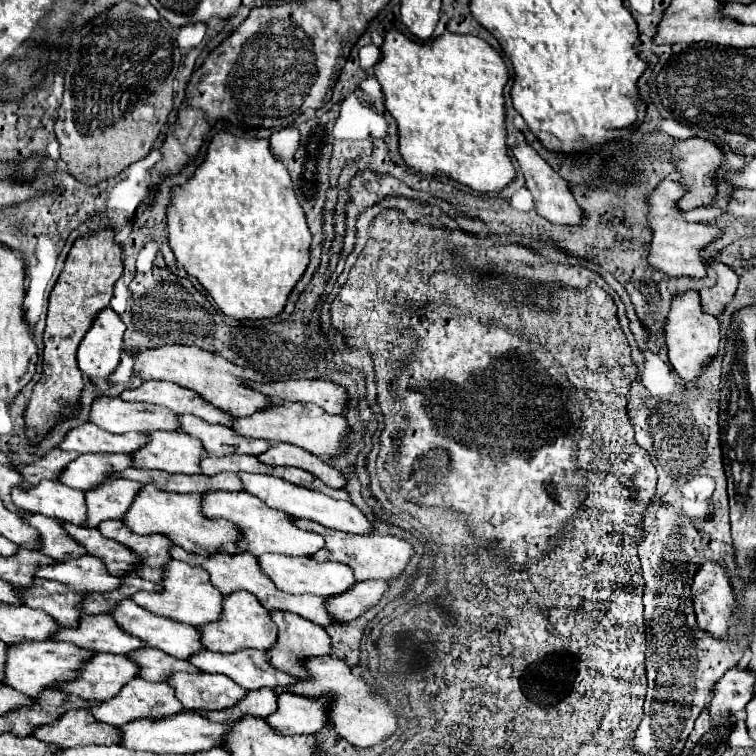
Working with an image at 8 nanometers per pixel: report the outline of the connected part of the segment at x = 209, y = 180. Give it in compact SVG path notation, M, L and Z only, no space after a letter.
M220 132L214 136L214 140L208 144L208 154L206 154L204 162L196 168L194 176L182 188L172 190L172 204L168 206L168 238L170 238L170 248L176 256L176 260L182 264L182 268L188 272L188 276L194 276L204 286L204 290L214 298L218 308L226 316L232 316L236 320L262 320L262 318L278 316L284 310L286 300L288 300L290 292L294 290L296 282L302 278L302 274L306 272L306 268L310 264L312 234L306 224L306 214L302 212L302 206L296 200L292 180L290 180L286 166L270 152L270 146L266 140L238 138L228 132Z

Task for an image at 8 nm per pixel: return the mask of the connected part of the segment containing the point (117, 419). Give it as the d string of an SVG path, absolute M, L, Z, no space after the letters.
M96 398L90 410L90 422L112 434L126 432L180 432L178 414L166 406L124 402L122 398Z

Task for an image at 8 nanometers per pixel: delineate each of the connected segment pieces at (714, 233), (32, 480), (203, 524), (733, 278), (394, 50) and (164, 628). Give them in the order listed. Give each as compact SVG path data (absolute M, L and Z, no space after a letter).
M670 178L662 180L662 184L650 194L650 214L648 224L652 228L652 246L648 262L650 266L662 270L668 276L690 276L690 278L706 278L706 264L700 252L716 242L724 232L710 222L688 222L682 218L678 210L678 200L686 194L686 188Z
M54 448L52 452L48 452L44 458L40 458L36 464L30 466L20 466L18 472L24 476L24 480L28 480L28 484L38 484L38 480L60 480L60 474L64 472L66 464L70 464L72 460L76 460L76 452L64 452L60 448Z
M146 484L144 490L138 492L130 510L126 512L124 524L136 534L164 534L176 546L184 548L190 554L198 554L198 556L210 556L214 552L226 552L226 554L234 556L234 554L242 552L236 546L240 540L238 526L228 520L222 520L222 518L204 516L200 494L162 492L154 484Z
M712 262L712 270L716 270L718 274L718 282L712 288L704 288L700 290L700 298L702 298L702 310L706 314L714 314L720 316L726 308L726 304L734 298L736 288L738 288L738 276L734 274L732 268L728 268L722 262Z
M390 30L384 38L382 60L374 66L374 76L386 96L388 112L398 122L400 154L412 170L448 176L484 194L500 192L516 178L516 170L508 156L504 128L504 86L508 82L508 68L488 42L452 32L444 32L428 42L414 42L402 32Z
M124 600L120 602L114 612L112 612L114 620L130 634L134 634L136 638L140 638L146 646L156 646L164 652L168 652L170 656L178 658L178 660L188 660L192 654L198 654L200 650L204 650L202 642L200 642L200 632L198 628L190 626L190 624L182 624L182 622L176 622L172 618L166 618L166 616L158 616L158 614L152 614L148 612L146 608L140 608L138 604L134 604L132 600Z

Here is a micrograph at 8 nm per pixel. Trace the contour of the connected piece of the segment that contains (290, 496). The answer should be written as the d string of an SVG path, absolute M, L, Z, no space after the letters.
M240 472L238 476L242 478L246 492L258 496L262 502L266 502L266 504L272 506L272 508L284 510L286 514L290 514L290 516L294 516L294 518L308 518L308 520L314 520L314 522L318 522L318 524L322 524L322 526L326 526L326 528L334 528L334 530L350 532L350 534L372 534L372 532L374 532L372 522L364 516L364 512L362 512L358 506L354 506L354 504L350 504L350 502L328 498L328 496L322 494L322 492L308 490L308 488L296 486L296 484L288 484L286 480L274 478L274 476L244 474L244 472Z

